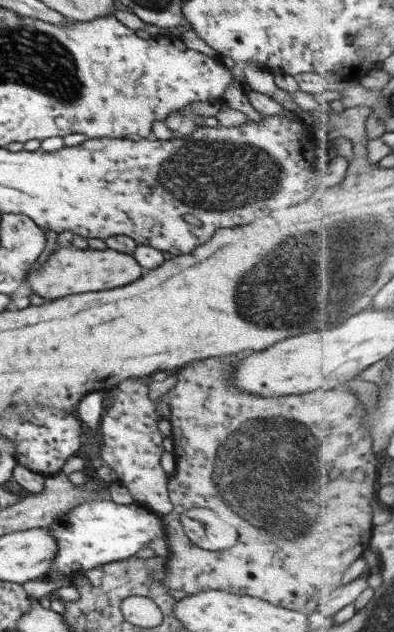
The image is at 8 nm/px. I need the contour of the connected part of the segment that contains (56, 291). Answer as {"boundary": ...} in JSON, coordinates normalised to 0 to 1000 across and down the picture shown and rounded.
{"boundary":[[[190,389],[145,394],[99,422],[71,430],[66,448],[71,454],[119,476],[137,476],[180,465],[231,464],[256,459],[282,459],[317,453],[358,440],[358,421],[343,415],[338,403],[299,399],[272,392],[269,396],[201,396]]]}

